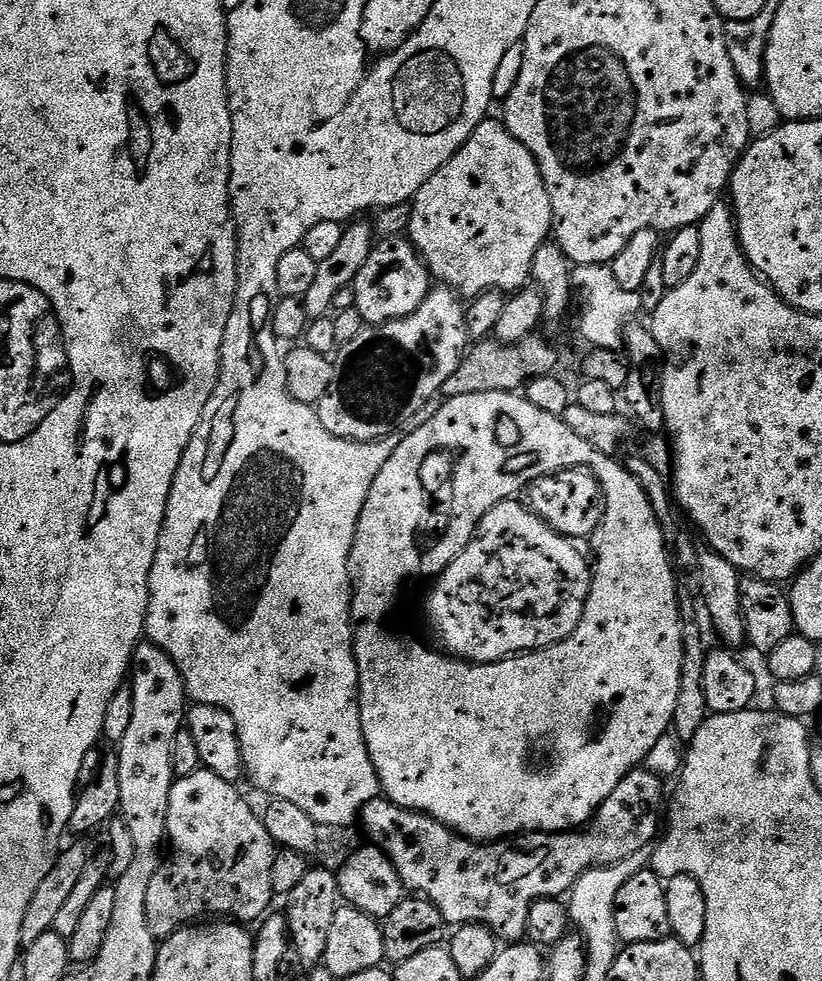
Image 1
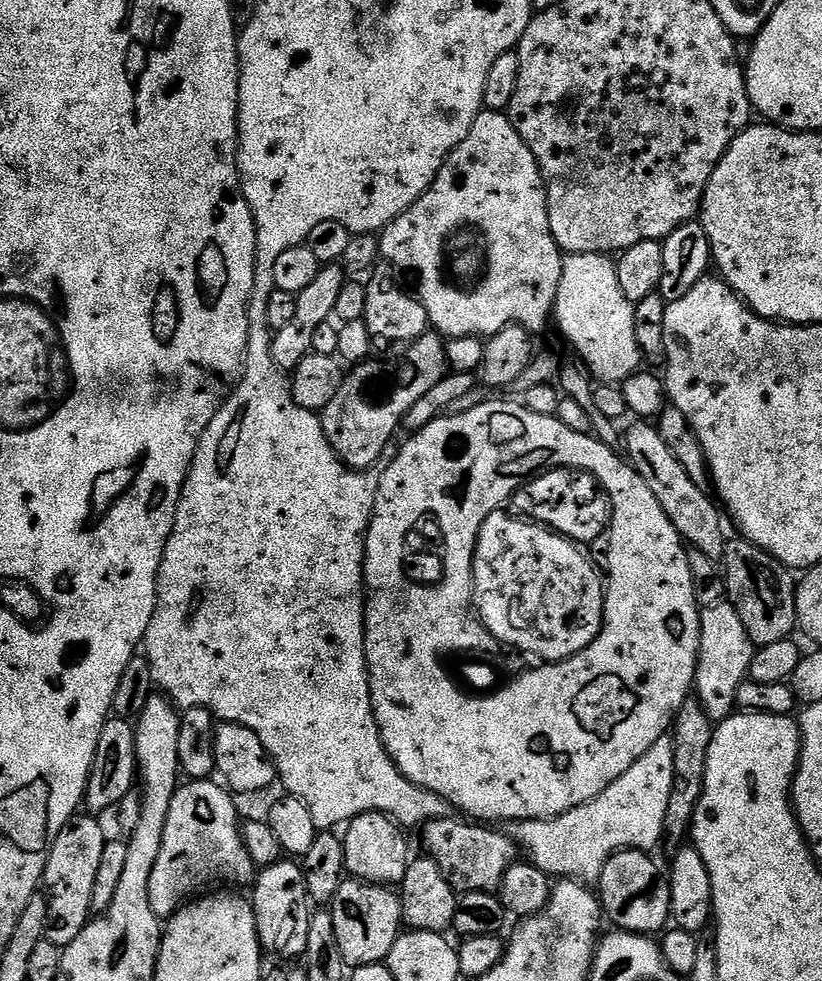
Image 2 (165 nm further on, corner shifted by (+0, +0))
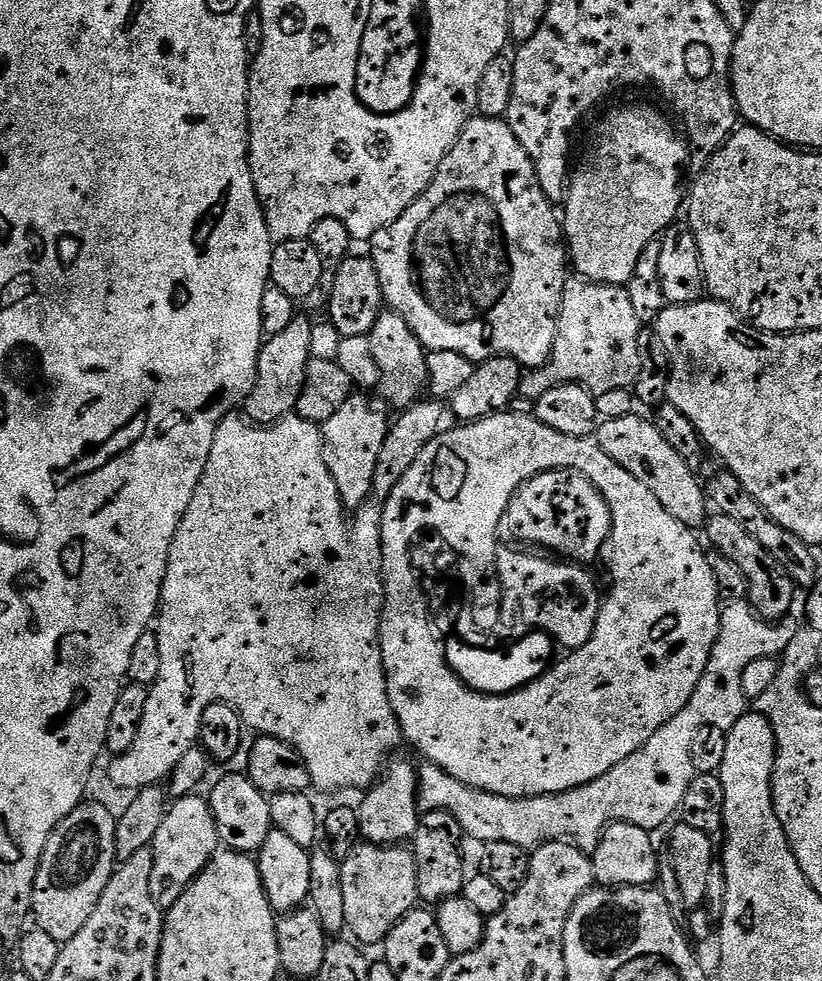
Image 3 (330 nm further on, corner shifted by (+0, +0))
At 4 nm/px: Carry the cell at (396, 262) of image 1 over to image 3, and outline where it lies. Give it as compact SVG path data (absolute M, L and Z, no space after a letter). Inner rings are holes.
M391 310L381 311L378 322L369 330L370 347L378 362L380 371L380 387L378 395L388 404L393 404L396 410L403 410L421 399L428 382L426 358L428 352L419 338L406 326L406 318Z

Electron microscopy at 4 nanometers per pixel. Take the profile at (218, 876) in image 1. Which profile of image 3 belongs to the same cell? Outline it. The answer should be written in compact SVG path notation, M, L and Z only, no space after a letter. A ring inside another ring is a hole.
M191 794L177 799L164 813L162 826L152 840L154 870L150 870L150 894L156 905L167 910L192 885L197 874L206 867L221 847L220 835L203 795Z

